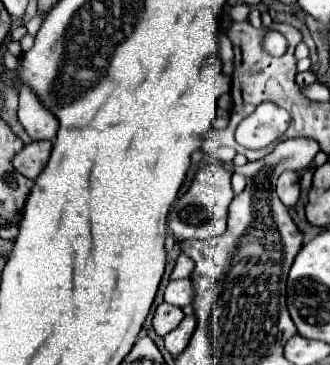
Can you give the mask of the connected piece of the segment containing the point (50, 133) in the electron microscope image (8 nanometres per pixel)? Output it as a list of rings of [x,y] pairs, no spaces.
[[[28,88],[20,92],[18,118],[32,140],[54,140],[56,138],[58,120],[52,116],[52,112],[42,108],[38,98]]]

